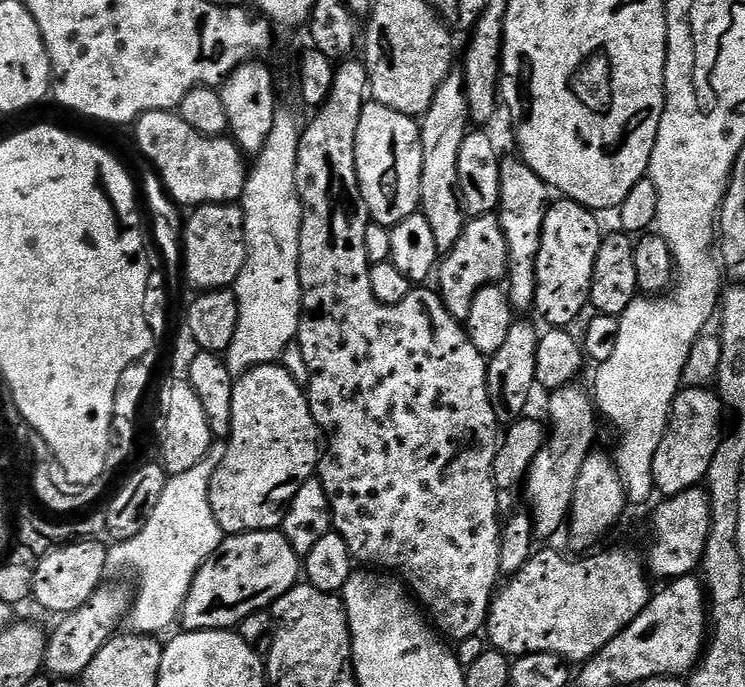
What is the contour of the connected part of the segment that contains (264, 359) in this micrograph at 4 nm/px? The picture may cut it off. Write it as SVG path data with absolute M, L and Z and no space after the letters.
M277 107L274 118L274 130L270 130L270 138L266 138L266 146L262 146L259 155L254 158L248 173L248 181L244 183L242 207L244 210L244 241L248 247L248 257L236 280L234 291L238 302L238 330L234 334L234 342L230 342L226 353L228 369L233 377L239 378L251 368L263 364L274 364L281 359L283 352L300 334L300 231L304 207L298 194L298 146L302 120L296 117L292 108Z

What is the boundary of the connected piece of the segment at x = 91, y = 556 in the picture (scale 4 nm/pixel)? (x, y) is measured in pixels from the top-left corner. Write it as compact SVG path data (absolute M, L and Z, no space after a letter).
M100 538L73 540L71 544L64 544L45 552L35 561L32 568L32 595L40 608L48 612L57 612L57 617L63 618L68 613L86 606L90 598L105 583L108 572L108 548Z

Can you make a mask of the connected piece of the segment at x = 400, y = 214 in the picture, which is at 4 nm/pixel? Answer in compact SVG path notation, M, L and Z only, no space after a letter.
M375 102L365 103L362 118L358 118L354 158L371 223L390 230L417 212L422 190L422 142L419 123L413 117Z

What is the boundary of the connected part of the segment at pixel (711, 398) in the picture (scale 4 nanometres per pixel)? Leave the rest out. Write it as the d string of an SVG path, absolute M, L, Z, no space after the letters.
M684 388L677 392L668 429L658 446L658 454L654 454L655 491L661 497L677 496L697 487L707 477L710 462L722 441L720 427L724 416L726 405L712 388Z

